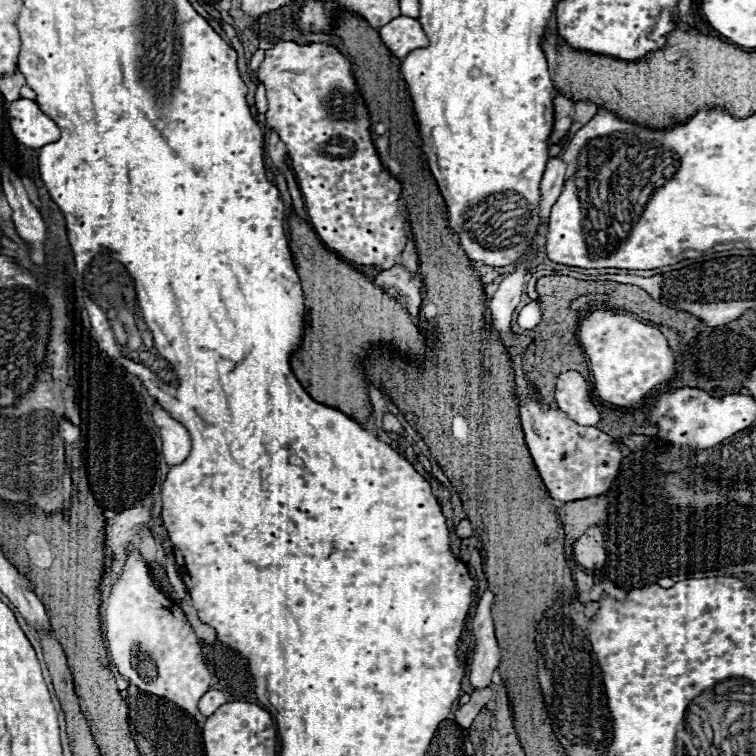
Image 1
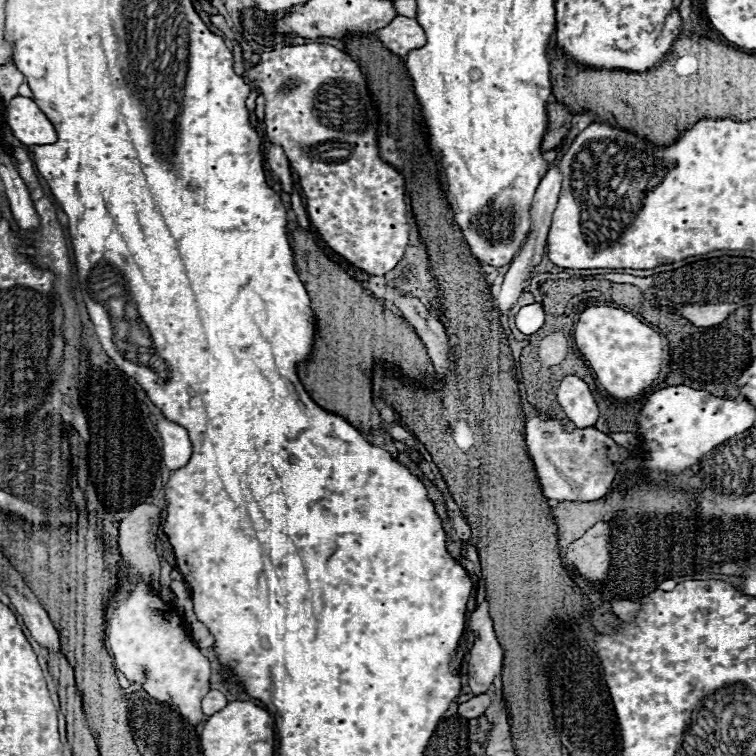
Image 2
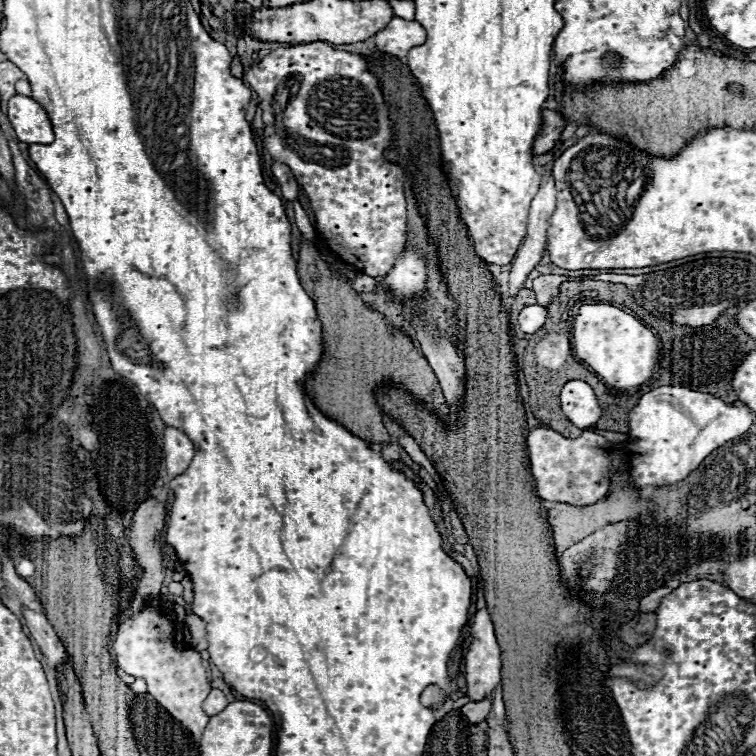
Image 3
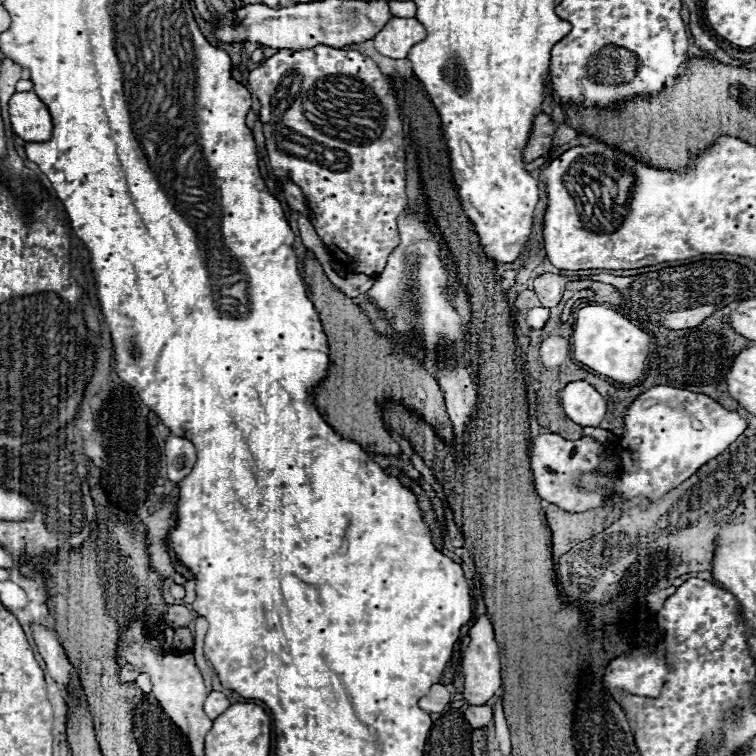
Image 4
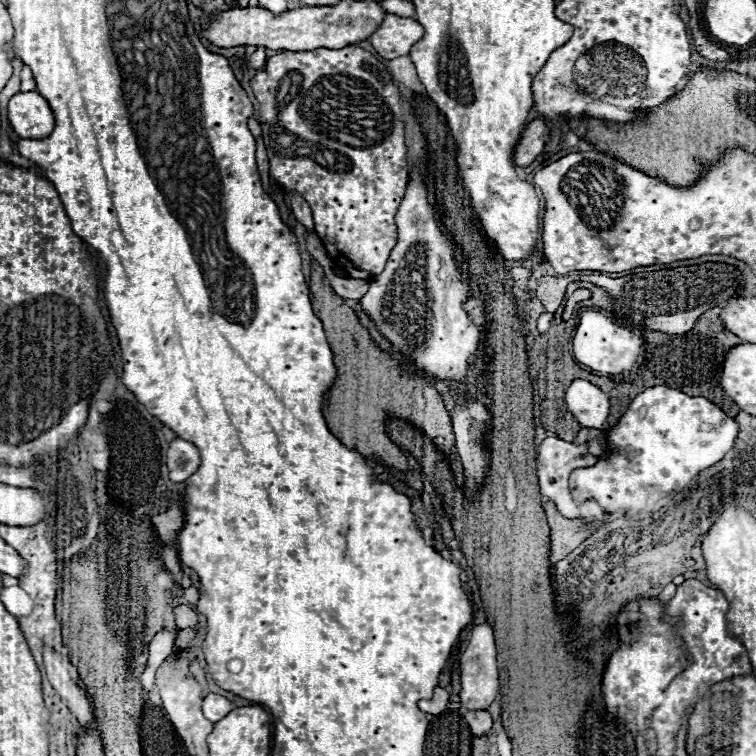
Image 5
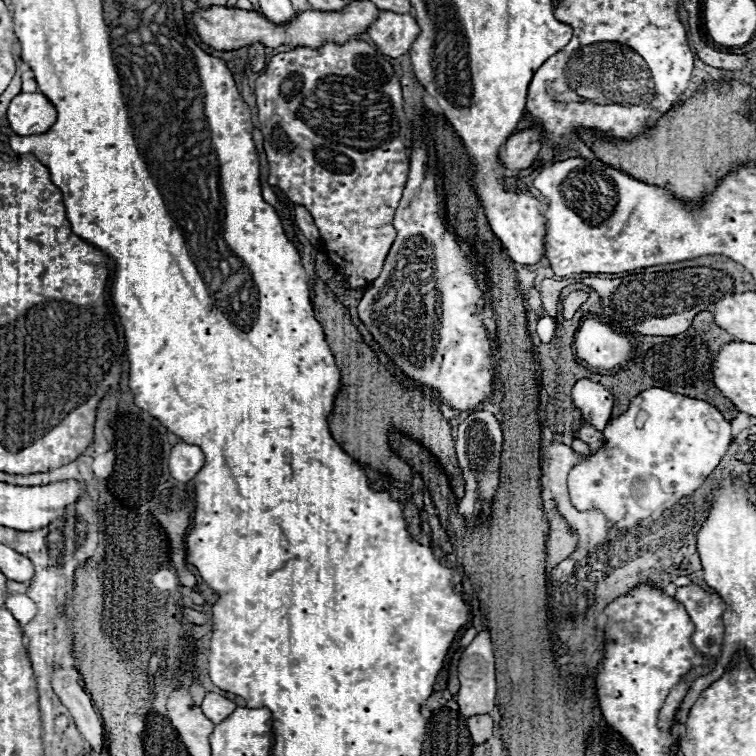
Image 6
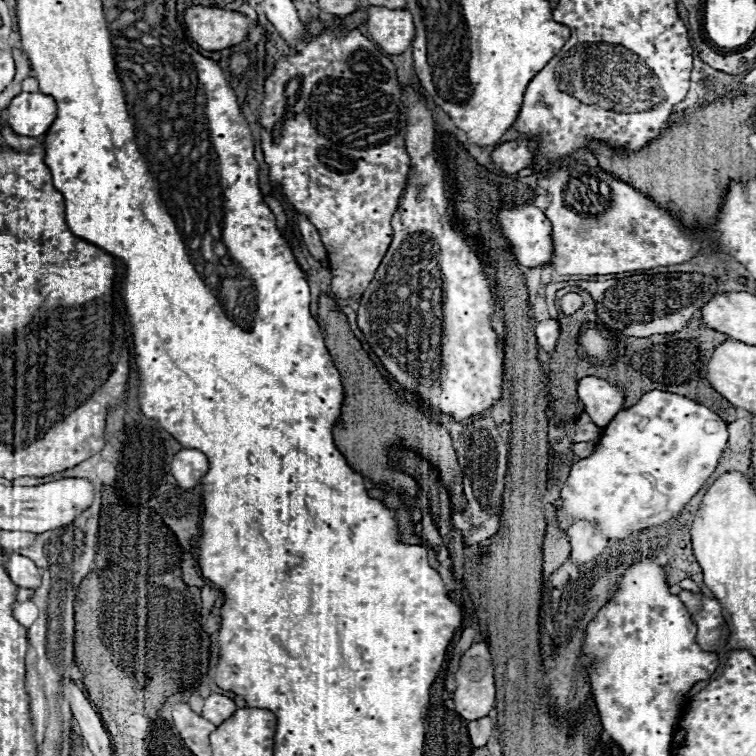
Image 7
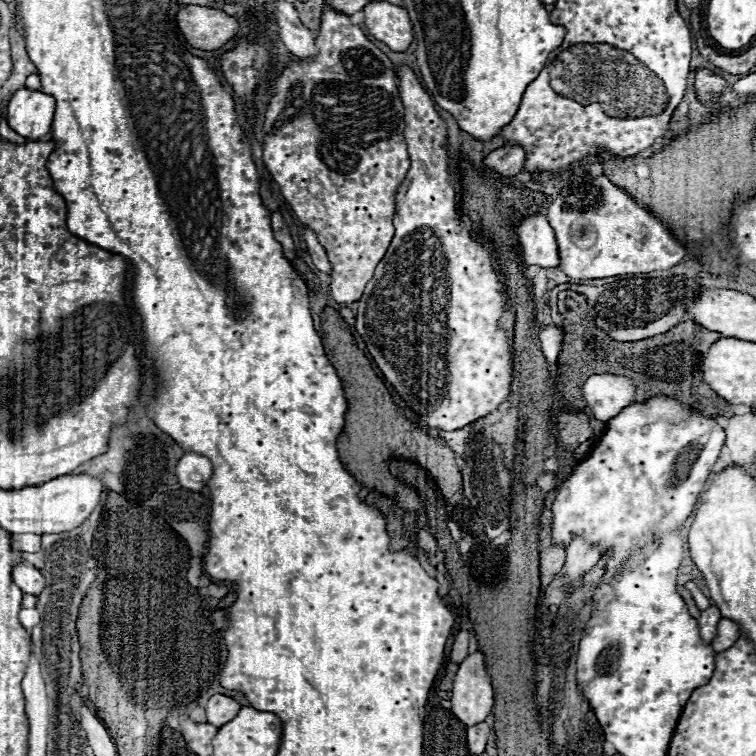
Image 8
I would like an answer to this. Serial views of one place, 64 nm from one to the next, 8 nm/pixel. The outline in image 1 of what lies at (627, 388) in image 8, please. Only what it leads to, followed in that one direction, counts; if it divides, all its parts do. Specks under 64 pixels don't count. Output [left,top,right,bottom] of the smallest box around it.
[556,370,600,426]

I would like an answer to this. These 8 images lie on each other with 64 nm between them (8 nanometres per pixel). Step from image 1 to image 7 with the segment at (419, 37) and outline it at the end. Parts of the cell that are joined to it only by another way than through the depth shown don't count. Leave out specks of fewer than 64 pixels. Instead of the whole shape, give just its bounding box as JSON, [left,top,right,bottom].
[368,6,414,54]

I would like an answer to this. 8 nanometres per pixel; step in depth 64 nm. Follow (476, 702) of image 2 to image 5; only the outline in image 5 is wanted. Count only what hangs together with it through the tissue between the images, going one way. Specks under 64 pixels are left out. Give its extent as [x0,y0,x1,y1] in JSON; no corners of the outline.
[464,710,492,736]

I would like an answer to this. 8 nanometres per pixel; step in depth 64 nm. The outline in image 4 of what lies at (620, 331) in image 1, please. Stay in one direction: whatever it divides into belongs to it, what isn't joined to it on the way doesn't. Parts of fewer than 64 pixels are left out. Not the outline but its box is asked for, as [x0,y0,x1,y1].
[572,304,652,384]

